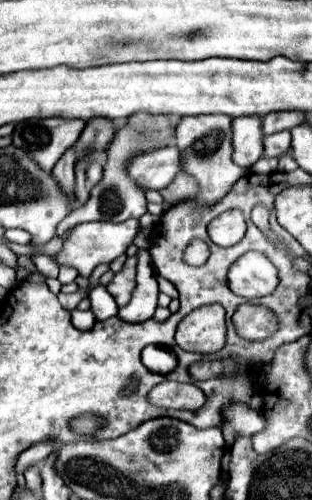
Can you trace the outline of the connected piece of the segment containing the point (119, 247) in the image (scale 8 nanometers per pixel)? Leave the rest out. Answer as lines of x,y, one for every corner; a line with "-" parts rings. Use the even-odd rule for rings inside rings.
129,219
129,221
123,221
123,223
109,223
109,221
81,223
81,225
69,229
69,235
63,241
63,249
59,253
55,253
53,259
55,259
57,265
69,265
69,267
77,269
81,277
89,279
93,269
99,263
111,263
113,259
123,255
127,251
127,247
133,243
133,237
137,235
137,231
139,231
137,219

